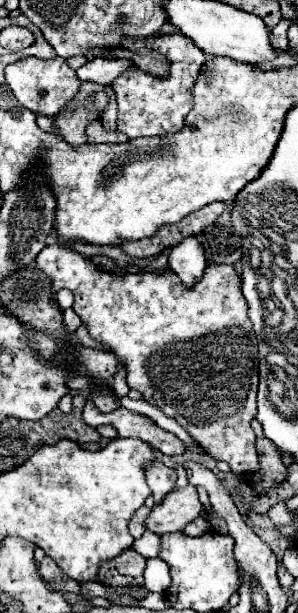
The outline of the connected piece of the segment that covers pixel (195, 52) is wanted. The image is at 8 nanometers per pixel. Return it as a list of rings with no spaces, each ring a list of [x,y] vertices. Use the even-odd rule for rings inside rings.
[[[158,34],[138,40],[126,38],[120,40],[120,46],[136,54],[162,54],[170,64],[170,74],[166,78],[156,78],[148,72],[142,72],[140,68],[130,68],[112,82],[112,90],[118,100],[118,130],[124,132],[130,140],[138,136],[164,136],[178,132],[184,126],[184,118],[188,116],[194,104],[192,86],[200,74],[200,68],[206,62],[204,52],[200,52],[190,40],[184,40],[184,36],[178,34]]]

